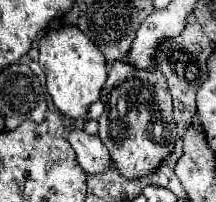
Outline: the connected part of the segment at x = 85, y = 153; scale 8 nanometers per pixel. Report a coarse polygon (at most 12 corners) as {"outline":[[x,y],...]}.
{"outline":[[74,128],[68,142],[84,172],[98,174],[110,166],[100,136]]}

